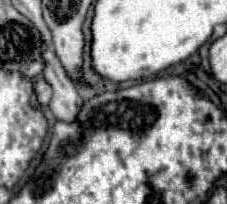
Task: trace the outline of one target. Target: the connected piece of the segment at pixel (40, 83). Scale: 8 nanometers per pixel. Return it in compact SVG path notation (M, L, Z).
M38 77L36 83L34 83L34 91L36 91L36 101L38 101L38 105L46 107L48 101L50 101L50 97L52 97L52 89L50 89L50 85L48 85L42 77Z

